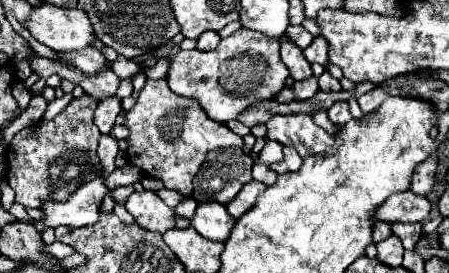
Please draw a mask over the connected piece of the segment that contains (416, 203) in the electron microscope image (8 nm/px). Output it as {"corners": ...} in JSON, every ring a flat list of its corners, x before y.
{"corners":[[411,190,403,194,393,194,379,208,379,220,385,222,423,222,431,214,431,202,427,196,413,194]]}

